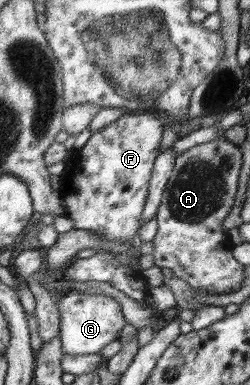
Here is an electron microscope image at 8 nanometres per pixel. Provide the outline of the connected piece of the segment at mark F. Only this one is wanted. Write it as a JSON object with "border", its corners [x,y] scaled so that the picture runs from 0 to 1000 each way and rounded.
{"border":[[[616,294],[496,296],[408,338],[368,345],[344,374],[300,390],[292,405],[264,418],[268,429],[240,457],[248,465],[232,486],[232,499],[256,519],[264,561],[296,571],[296,595],[356,597],[468,631],[524,629],[560,592],[592,470],[640,390],[640,364],[648,364],[660,322],[664,317],[616,301]]]}

